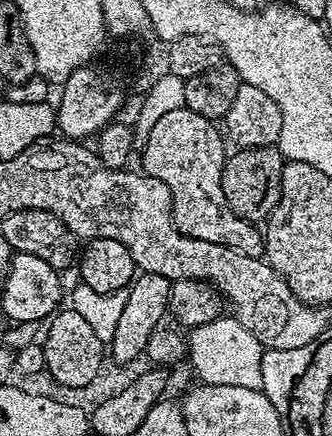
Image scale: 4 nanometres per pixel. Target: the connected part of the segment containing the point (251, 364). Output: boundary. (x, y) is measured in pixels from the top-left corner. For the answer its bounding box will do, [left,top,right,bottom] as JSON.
[187,315,266,389]

